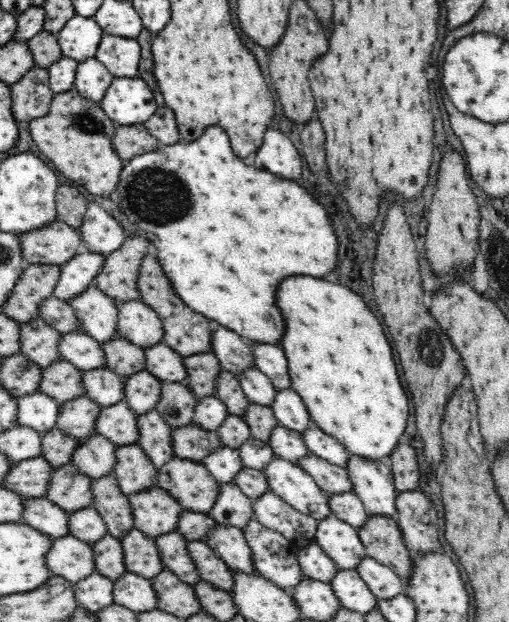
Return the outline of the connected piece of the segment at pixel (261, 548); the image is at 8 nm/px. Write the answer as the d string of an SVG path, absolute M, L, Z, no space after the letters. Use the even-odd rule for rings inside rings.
M256 518L244 529L244 538L252 550L255 572L290 591L303 579L293 543L281 533L265 528Z

